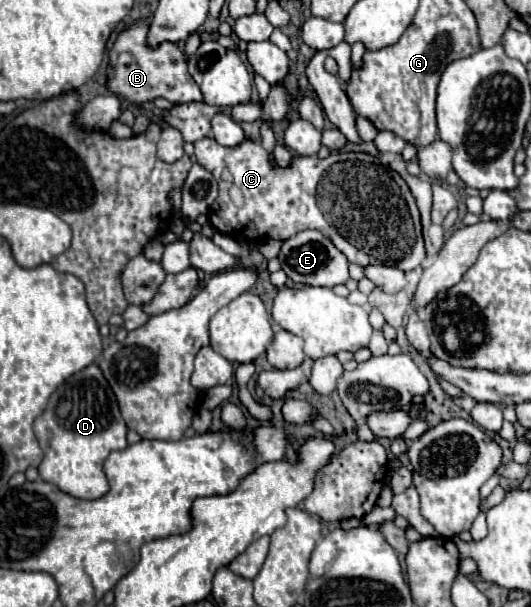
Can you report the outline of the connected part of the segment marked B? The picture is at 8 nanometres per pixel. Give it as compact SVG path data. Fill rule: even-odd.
M138 19L128 29L118 33L112 49L110 49L110 67L112 73L108 75L106 87L120 99L128 99L134 105L154 101L156 97L164 97L172 103L192 103L202 101L202 93L196 87L196 81L188 73L186 55L178 47L178 43L164 41L156 49L146 43L148 37L148 23L146 19Z

